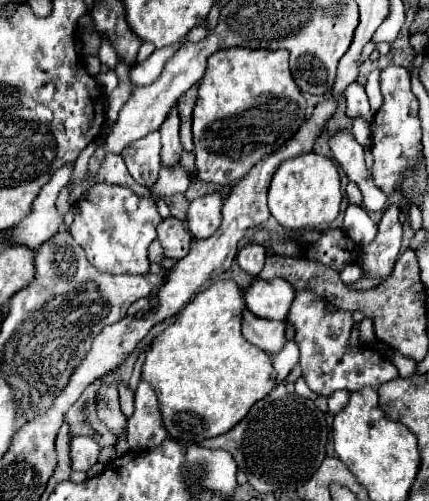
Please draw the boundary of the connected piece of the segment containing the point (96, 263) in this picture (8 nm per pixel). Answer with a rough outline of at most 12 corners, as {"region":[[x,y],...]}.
{"region":[[97,183],[69,231],[96,270],[148,272],[152,198]]}

